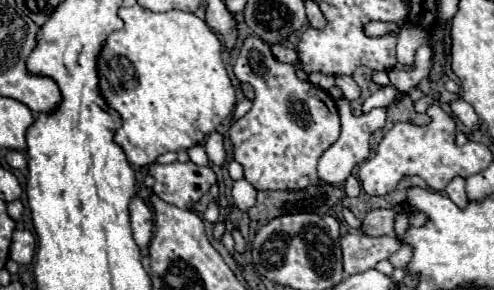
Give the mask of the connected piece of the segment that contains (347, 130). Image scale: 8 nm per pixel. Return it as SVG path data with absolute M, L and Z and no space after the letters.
M338 100L338 114L340 114L340 120L342 120L342 134L340 138L322 154L320 162L318 162L318 178L322 182L328 182L332 186L338 186L342 182L346 182L346 178L352 174L352 170L362 164L364 160L368 160L368 154L370 154L370 148L368 148L368 138L372 132L376 132L378 128L384 126L386 122L386 108L374 108L370 110L368 114L362 114L362 116L352 116L350 112L350 104L348 100Z

